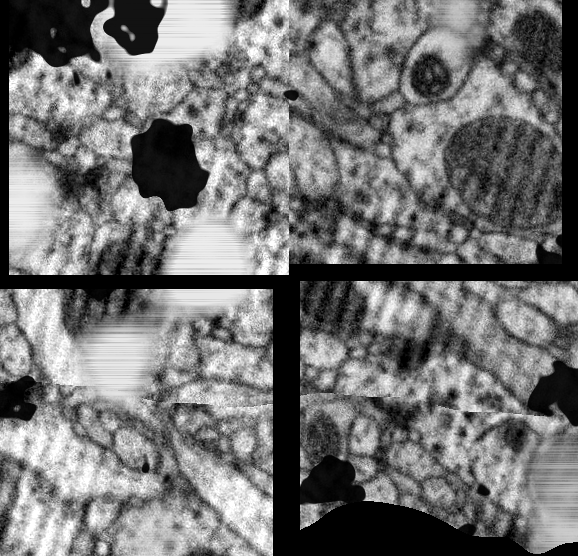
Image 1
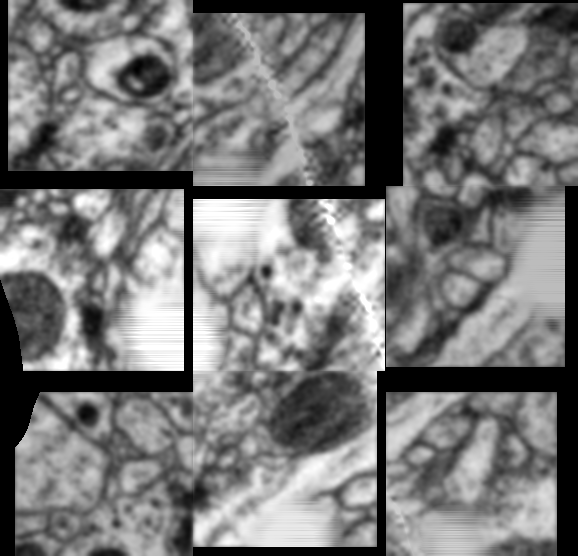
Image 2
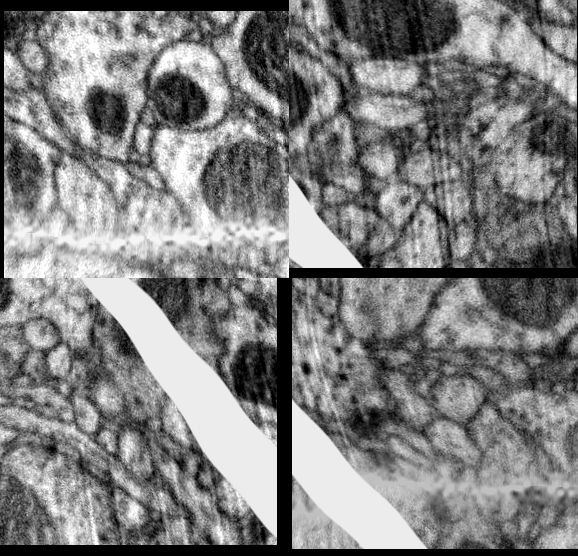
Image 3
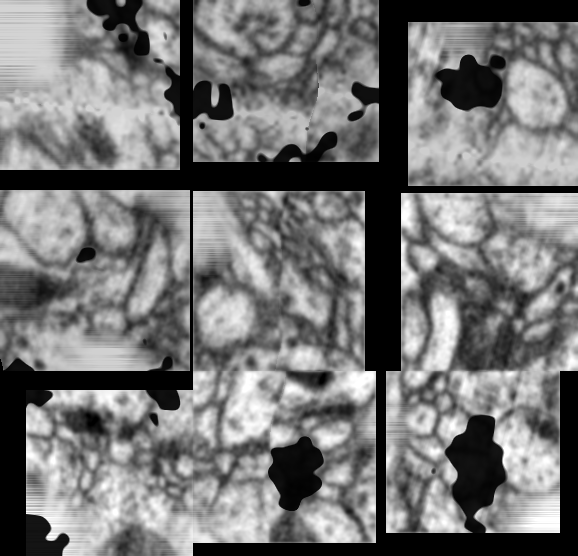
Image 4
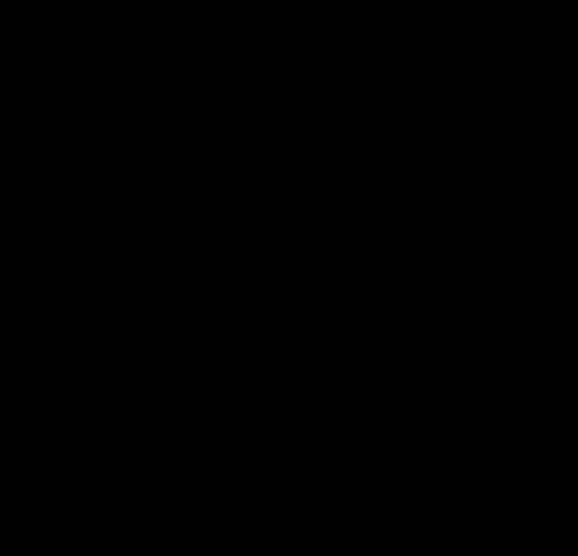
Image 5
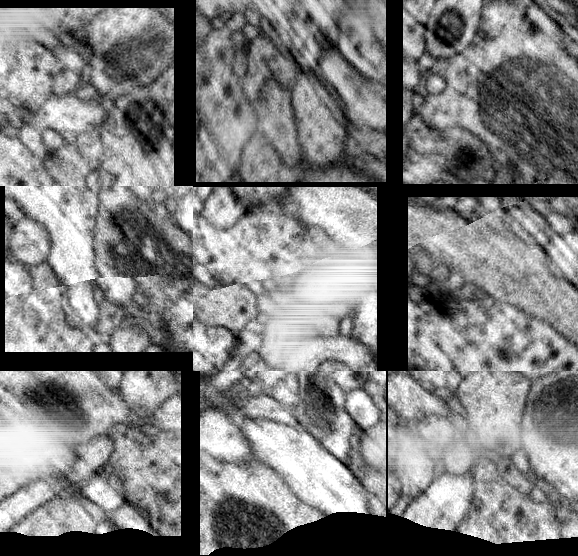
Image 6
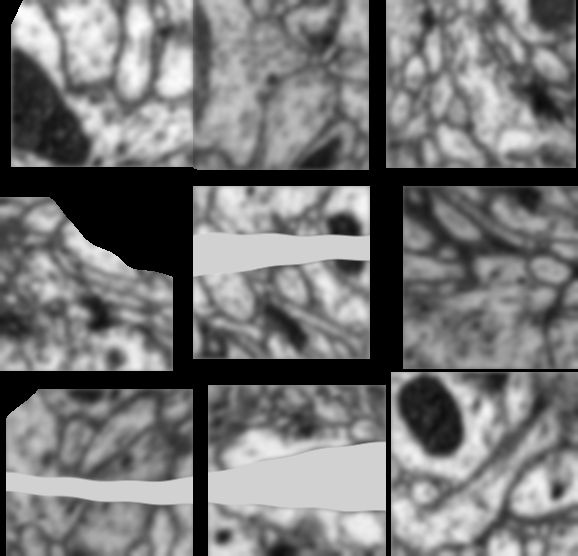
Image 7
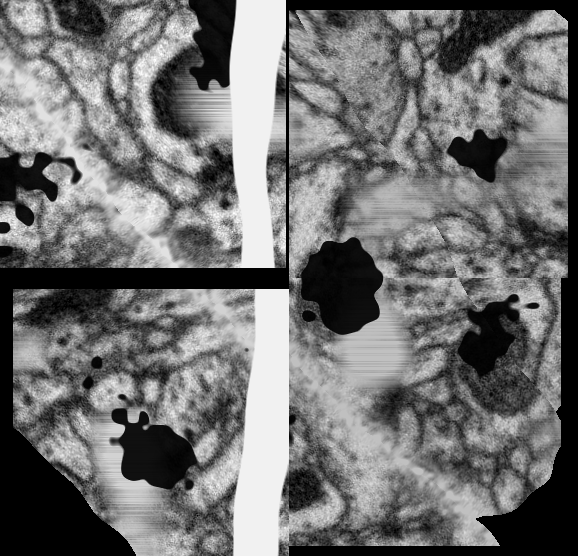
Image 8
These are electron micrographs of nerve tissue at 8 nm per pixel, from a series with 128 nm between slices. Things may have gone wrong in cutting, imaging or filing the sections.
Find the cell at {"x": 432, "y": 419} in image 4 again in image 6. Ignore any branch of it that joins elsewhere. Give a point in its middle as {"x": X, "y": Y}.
{"x": 349, "y": 373}

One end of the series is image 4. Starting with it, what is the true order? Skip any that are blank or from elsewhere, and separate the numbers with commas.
4, 7, 8, 3, 2, 1, 6

